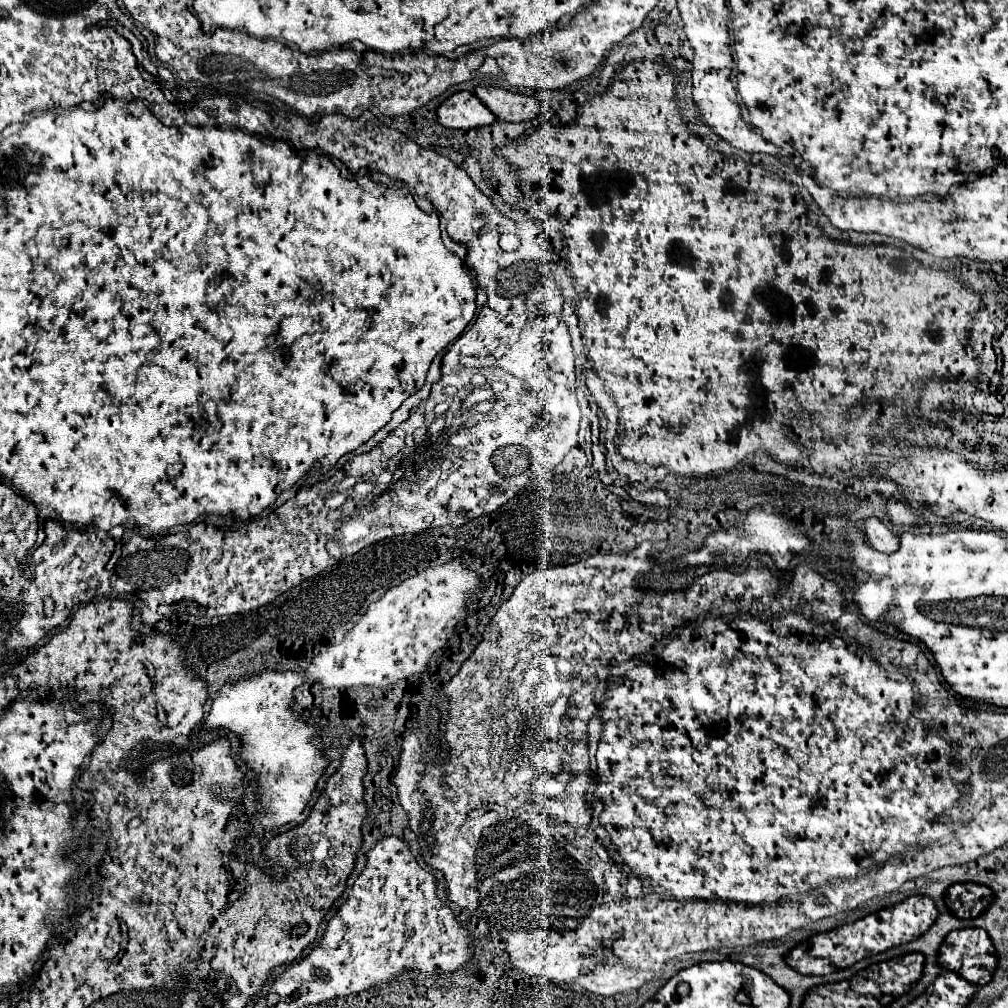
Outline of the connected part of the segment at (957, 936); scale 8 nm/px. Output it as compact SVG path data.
M963 928L947 934L937 962L943 970L951 970L975 986L983 986L997 968L997 954L985 930Z

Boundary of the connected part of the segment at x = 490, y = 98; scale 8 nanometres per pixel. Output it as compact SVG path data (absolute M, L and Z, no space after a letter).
M475 86L473 94L499 118L505 122L523 122L539 116L541 104L533 96L511 92L495 86Z

